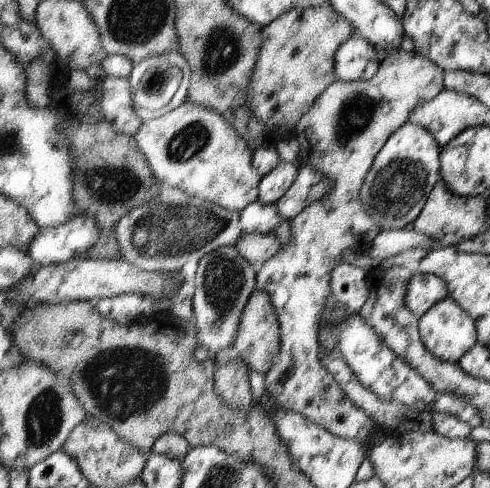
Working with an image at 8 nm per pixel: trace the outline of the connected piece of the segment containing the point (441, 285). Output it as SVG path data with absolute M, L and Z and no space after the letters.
M413 274L407 282L405 305L417 318L447 294L446 283L433 274Z

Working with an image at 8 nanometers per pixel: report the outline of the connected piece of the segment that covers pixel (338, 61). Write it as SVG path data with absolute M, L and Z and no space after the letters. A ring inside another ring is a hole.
M358 34L345 40L335 52L335 74L338 81L367 81L377 74L382 58L367 40Z

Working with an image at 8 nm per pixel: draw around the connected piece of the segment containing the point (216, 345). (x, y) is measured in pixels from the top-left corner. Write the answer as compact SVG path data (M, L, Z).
M235 245L221 246L207 252L192 273L195 282L194 326L201 346L208 348L208 356L213 359L216 352L234 344L243 308L256 289L255 278L258 273L254 272L252 264L240 254Z

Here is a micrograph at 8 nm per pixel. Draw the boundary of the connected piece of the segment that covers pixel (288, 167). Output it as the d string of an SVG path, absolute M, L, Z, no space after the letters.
M299 161L296 163L282 162L276 165L259 184L258 198L267 205L276 204L279 198L292 186L296 173L299 170Z

